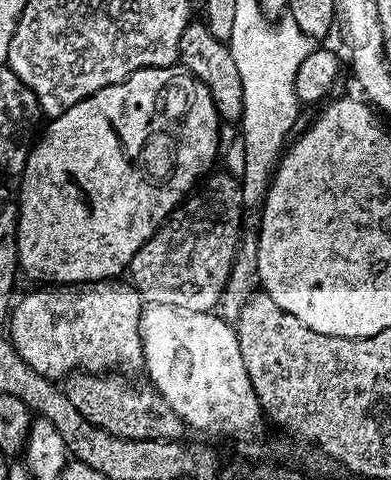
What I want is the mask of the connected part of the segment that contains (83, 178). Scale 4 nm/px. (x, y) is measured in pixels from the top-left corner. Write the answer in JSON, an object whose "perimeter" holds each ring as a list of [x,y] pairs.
{"perimeter":[[[180,65],[156,66],[135,72],[119,84],[111,84],[90,98],[79,100],[67,112],[58,118],[52,119],[44,127],[39,141],[32,147],[26,161],[25,170],[19,175],[21,181],[21,202],[17,206],[19,216],[19,232],[17,233],[17,260],[22,275],[29,278],[38,278],[41,284],[80,284],[83,282],[103,282],[116,279],[128,271],[131,260],[147,240],[165,222],[165,217],[176,206],[181,205],[195,187],[214,169],[213,161],[218,161],[221,142],[222,119],[217,117],[217,109],[211,100],[211,92],[188,70]]]}

